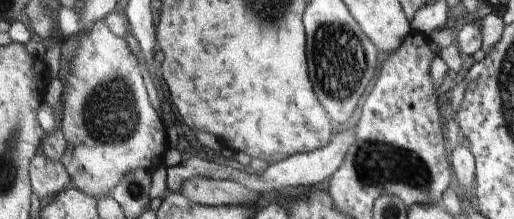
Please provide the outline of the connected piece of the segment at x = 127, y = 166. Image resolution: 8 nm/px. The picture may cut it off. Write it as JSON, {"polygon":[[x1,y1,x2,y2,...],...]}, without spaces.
{"polygon":[[104,20,94,22,84,34,60,42,58,80,66,86,60,118,66,148,60,164,70,176,70,186,96,200,106,198,128,172,154,172,164,166,166,128,148,102,138,68,124,38,114,36]]}

